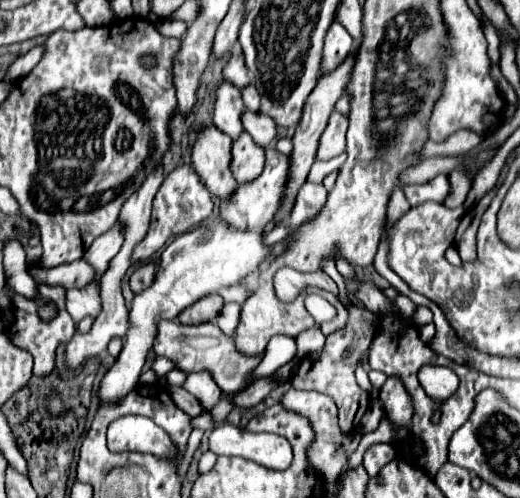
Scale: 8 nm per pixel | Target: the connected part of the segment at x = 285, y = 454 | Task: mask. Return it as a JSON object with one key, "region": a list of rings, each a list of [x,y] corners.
{"region":[[[233,424],[215,426],[209,448],[219,456],[241,456],[273,470],[285,470],[293,458],[287,438],[269,432],[249,432]]]}

